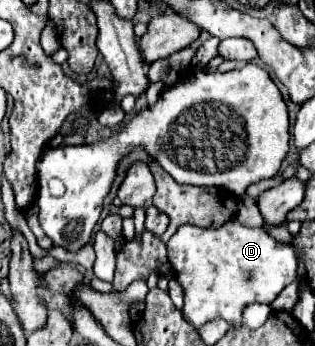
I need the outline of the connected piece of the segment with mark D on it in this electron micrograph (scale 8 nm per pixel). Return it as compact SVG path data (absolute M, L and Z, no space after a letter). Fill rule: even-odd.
M237 219L221 229L181 225L167 243L167 257L185 291L183 317L195 329L213 319L223 319L233 329L241 329L247 305L273 303L279 291L293 283L297 275L297 255L291 245L277 243L265 229L243 227Z

